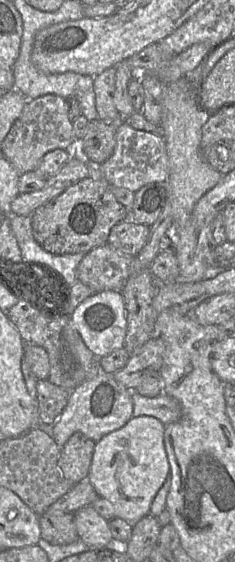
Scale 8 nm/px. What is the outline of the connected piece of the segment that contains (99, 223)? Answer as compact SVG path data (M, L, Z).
M90 164L90 176L68 187L31 215L32 234L45 251L54 255L84 253L107 244L113 226L129 214L113 195L110 184L101 176L100 165Z

